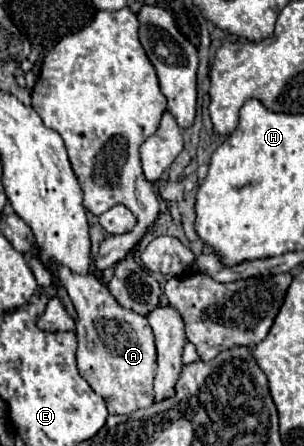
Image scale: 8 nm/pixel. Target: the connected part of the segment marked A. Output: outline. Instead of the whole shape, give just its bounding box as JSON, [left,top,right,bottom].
[59,267,157,415]

